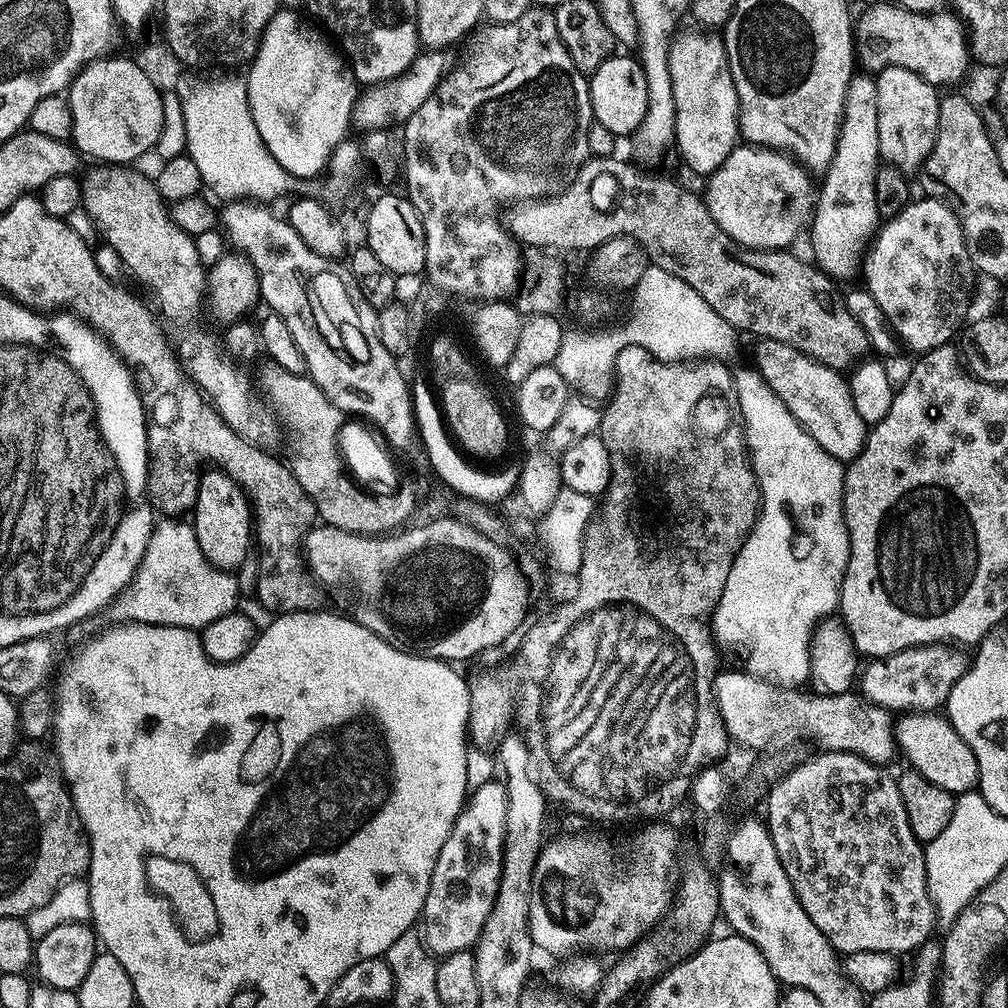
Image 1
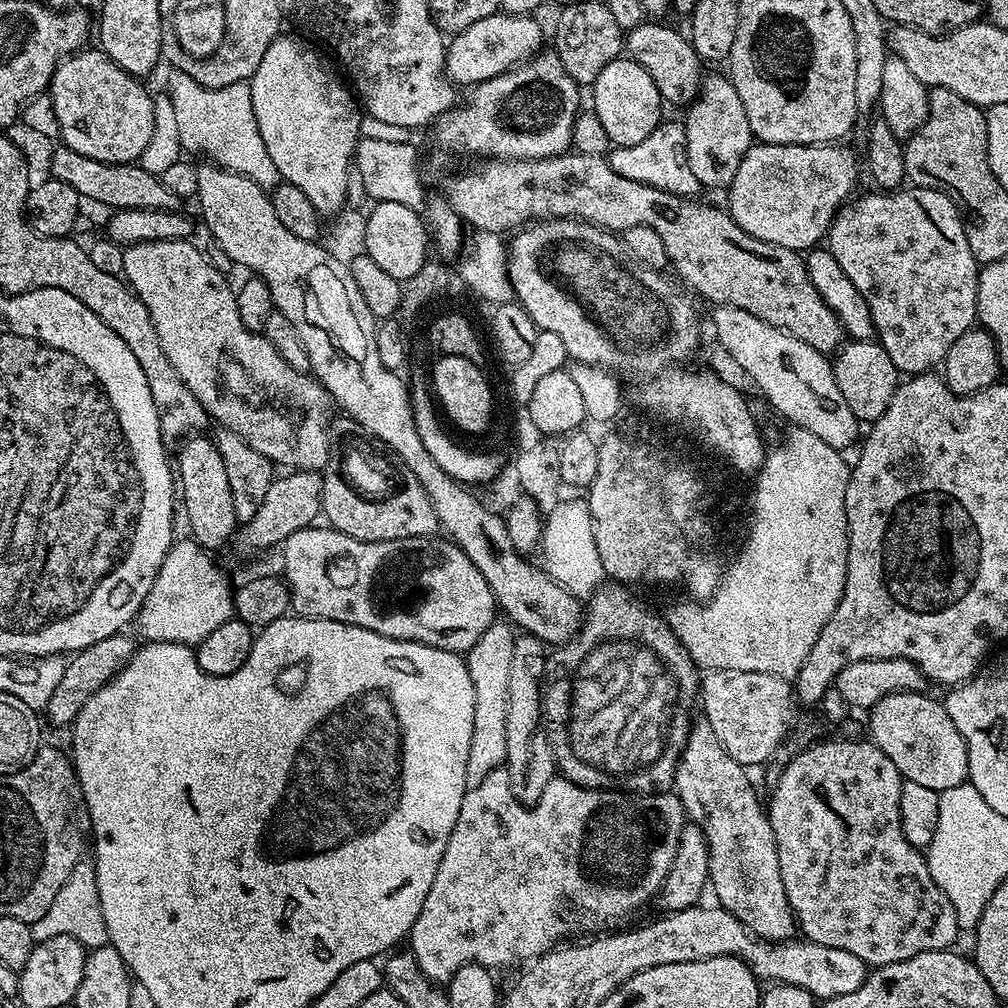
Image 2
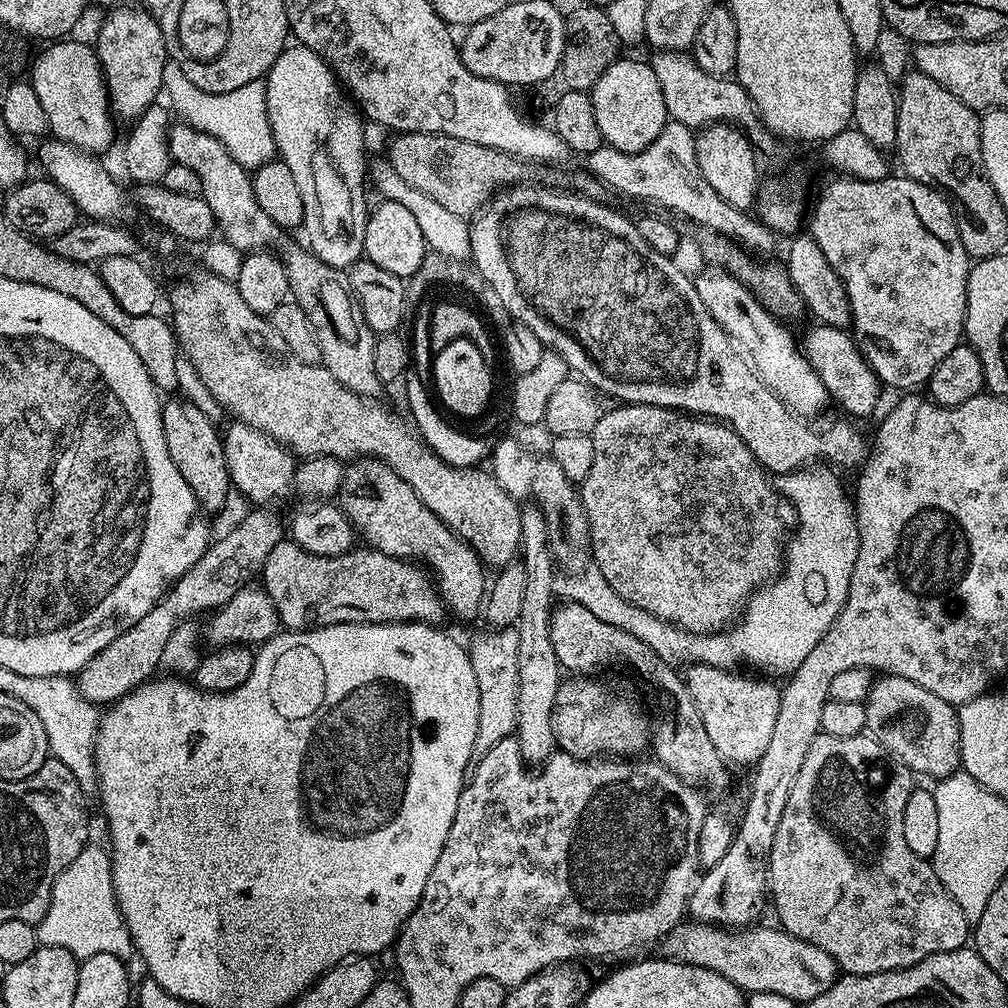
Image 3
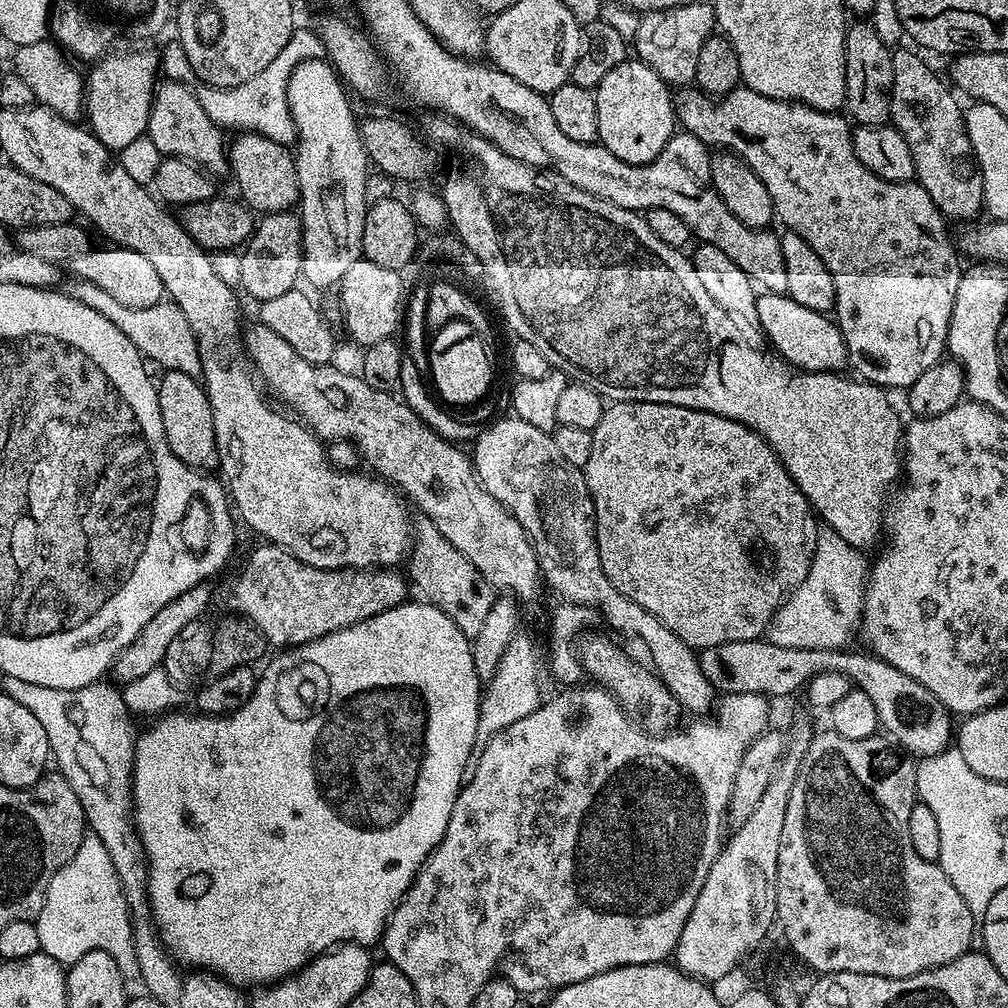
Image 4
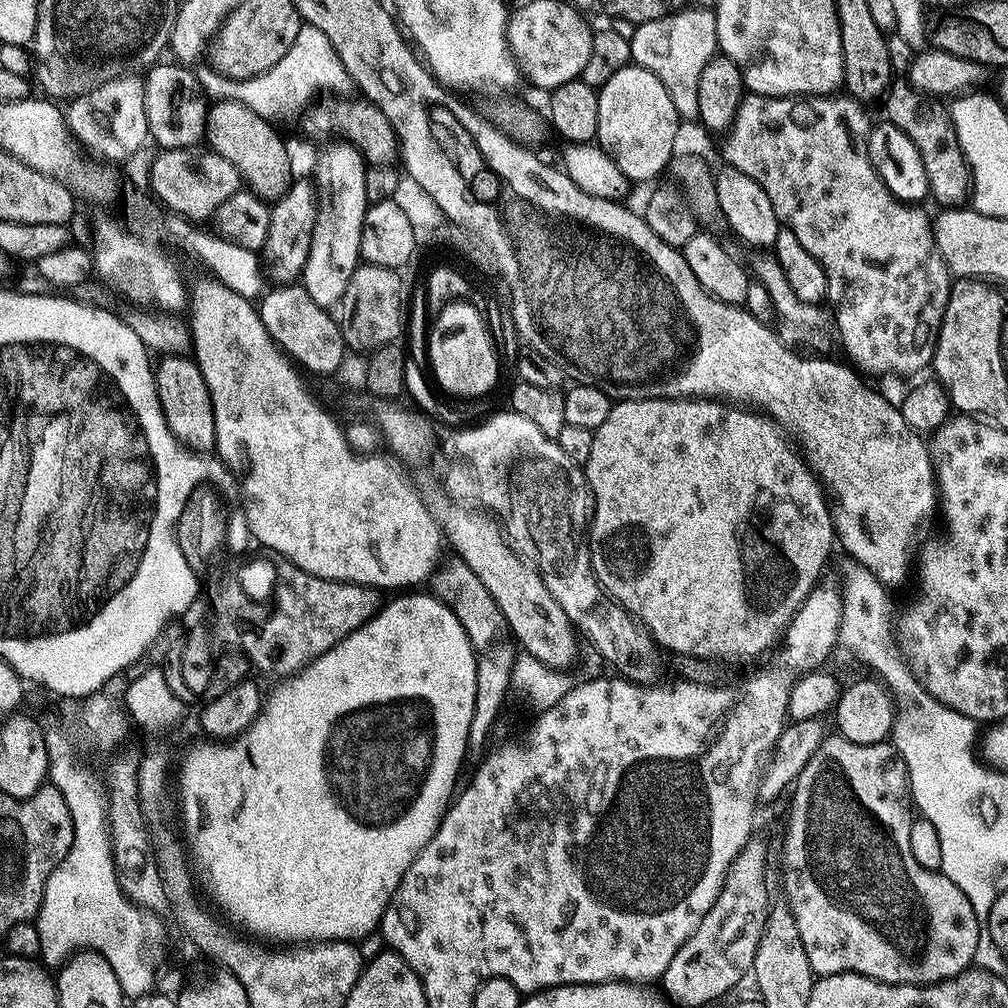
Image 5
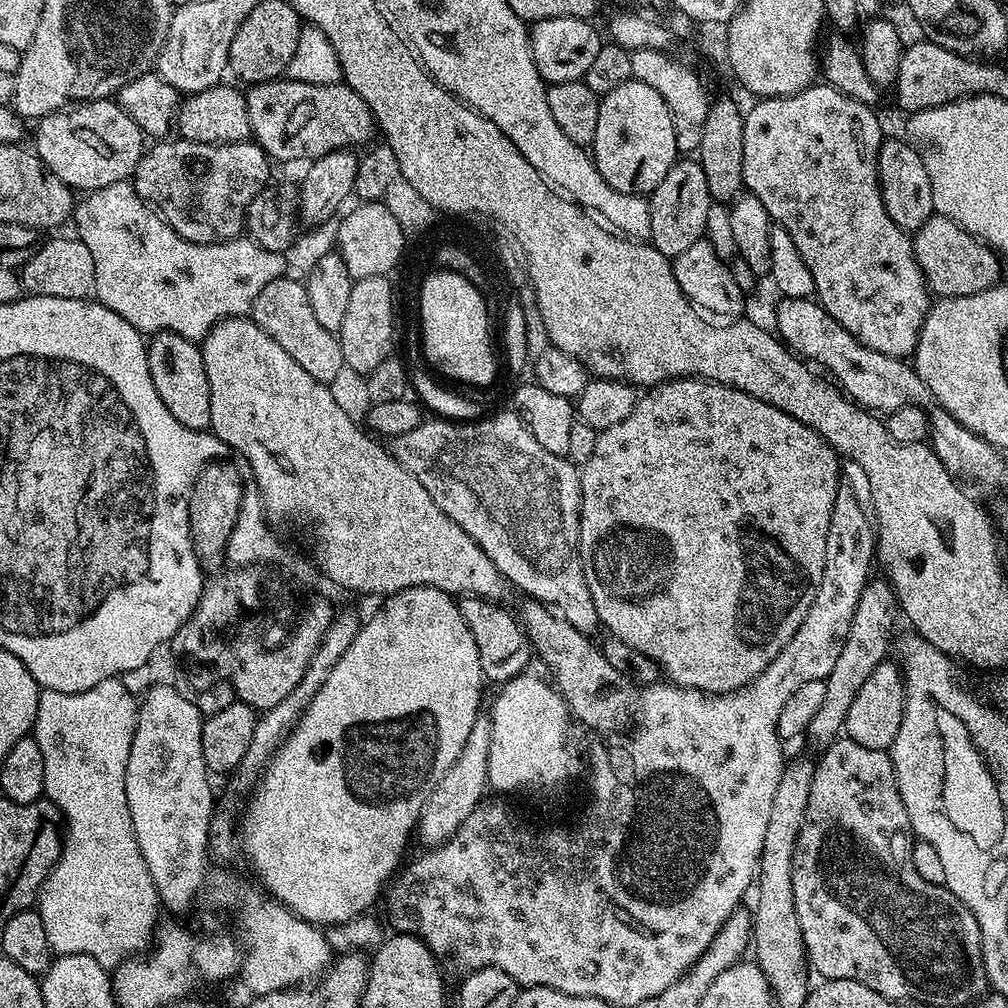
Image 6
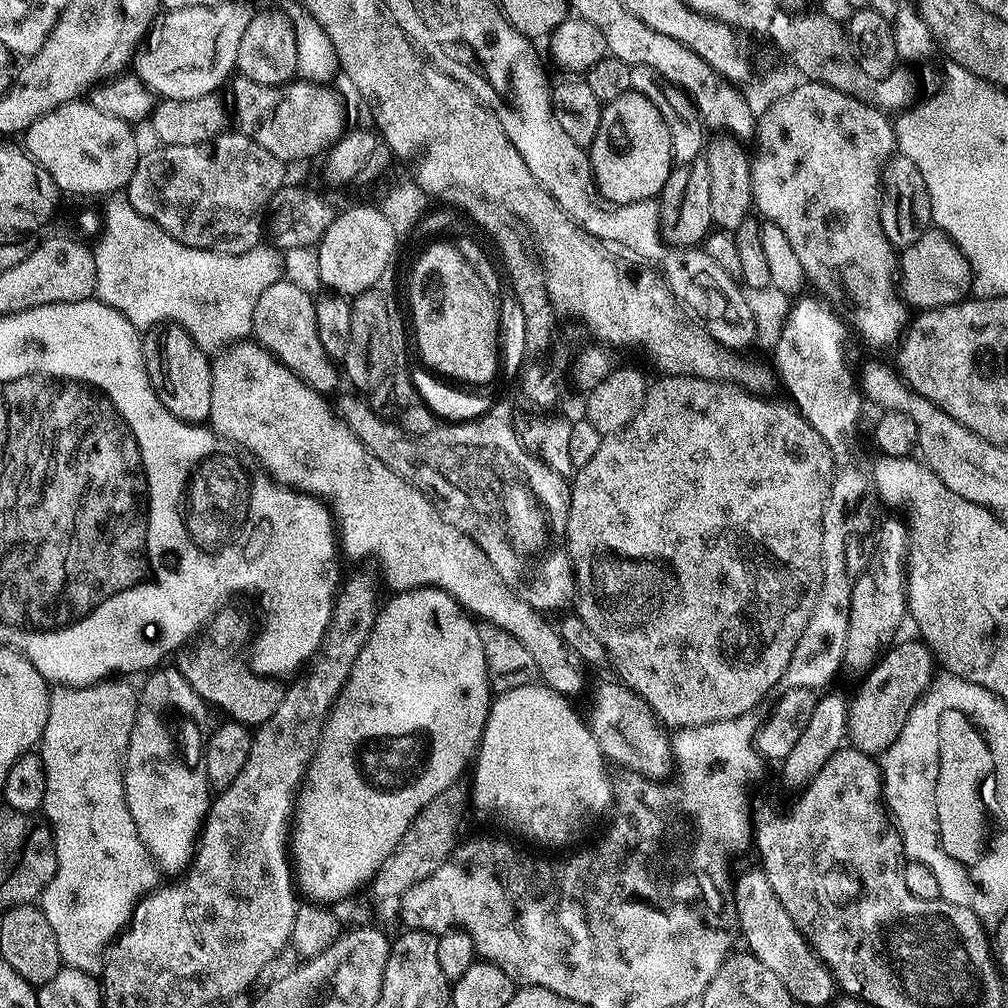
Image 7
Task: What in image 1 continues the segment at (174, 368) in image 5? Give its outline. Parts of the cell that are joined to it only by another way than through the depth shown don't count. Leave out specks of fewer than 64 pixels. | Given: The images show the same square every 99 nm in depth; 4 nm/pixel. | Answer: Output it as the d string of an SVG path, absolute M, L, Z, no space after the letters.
M210 471L201 475L196 491L194 527L198 546L202 546L202 554L212 563L213 568L236 570L254 544L254 514L244 488L226 473Z

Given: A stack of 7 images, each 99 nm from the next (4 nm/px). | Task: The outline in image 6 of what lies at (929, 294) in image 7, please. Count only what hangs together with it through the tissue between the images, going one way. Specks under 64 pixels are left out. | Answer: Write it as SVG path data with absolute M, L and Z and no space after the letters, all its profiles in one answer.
M934 214L917 230L912 240L912 252L916 255L920 273L933 297L950 300L969 296L997 283L996 275L1000 272L999 262L1001 263L997 253L981 243L977 237L969 236L947 216Z

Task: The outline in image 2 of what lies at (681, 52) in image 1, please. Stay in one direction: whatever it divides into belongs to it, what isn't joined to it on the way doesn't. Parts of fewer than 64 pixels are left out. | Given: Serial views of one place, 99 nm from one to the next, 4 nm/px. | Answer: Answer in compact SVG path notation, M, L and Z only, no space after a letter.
M705 75L700 85L700 95L687 105L685 112L688 113L682 116L682 123L686 130L686 150L694 178L698 178L705 189L727 189L746 150L754 143L750 121L746 119L746 110L742 106L742 98L738 98L738 90L734 90L727 75Z

